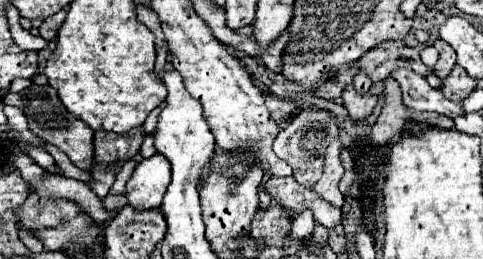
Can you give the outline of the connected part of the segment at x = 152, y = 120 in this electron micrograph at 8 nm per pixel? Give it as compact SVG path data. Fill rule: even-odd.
M166 101L162 102L155 110L151 111L149 116L146 118L143 123L143 129L146 134L152 134L156 128L159 114L161 110L165 107Z

